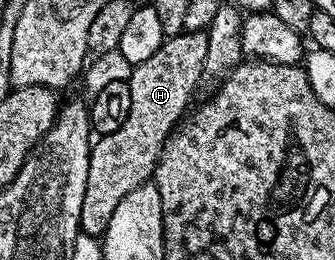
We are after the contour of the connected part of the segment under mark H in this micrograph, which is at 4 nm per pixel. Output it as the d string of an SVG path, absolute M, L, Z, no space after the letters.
M183 30L180 35L167 37L148 61L133 64L134 72L128 75L132 93L128 118L116 133L101 136L90 148L88 185L84 185L84 205L80 205L81 234L105 235L116 205L153 176L166 138L183 122L190 98L202 83L204 57L208 57L206 32Z

